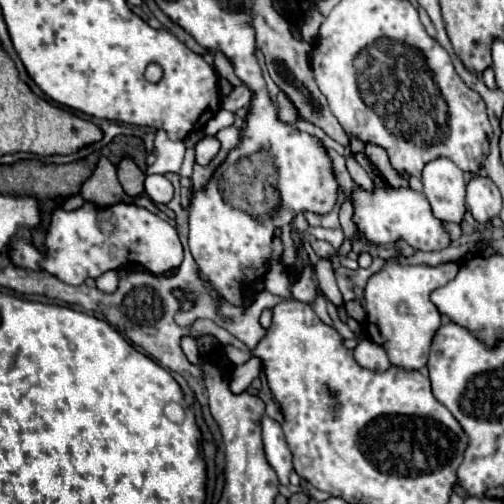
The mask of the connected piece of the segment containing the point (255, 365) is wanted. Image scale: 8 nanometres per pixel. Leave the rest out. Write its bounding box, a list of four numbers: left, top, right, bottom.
[231,358,263,392]

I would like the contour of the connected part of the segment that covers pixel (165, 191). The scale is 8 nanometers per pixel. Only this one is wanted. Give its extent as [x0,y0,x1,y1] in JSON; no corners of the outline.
[145,174,174,204]

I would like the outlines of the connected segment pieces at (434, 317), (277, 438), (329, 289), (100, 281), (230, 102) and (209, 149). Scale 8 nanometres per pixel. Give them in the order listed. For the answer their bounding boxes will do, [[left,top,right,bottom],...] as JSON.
[[365,258,459,370],[261,416,293,486],[315,258,343,306],[95,270,119,292],[221,86,251,112],[195,136,219,166]]

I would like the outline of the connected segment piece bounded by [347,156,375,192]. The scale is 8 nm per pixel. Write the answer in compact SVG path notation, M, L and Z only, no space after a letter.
M347 156L347 170L349 170L349 174L351 174L351 178L355 180L355 184L357 186L361 186L361 190L365 190L365 192L373 192L375 188L375 184L373 184L373 180L369 178L369 174L357 164L357 160L355 158L351 158L351 156Z

